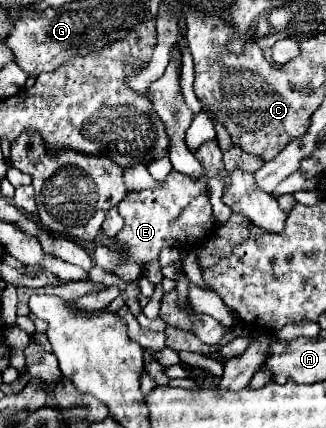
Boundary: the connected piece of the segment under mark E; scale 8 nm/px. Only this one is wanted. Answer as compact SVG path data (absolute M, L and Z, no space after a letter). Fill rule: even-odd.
M172 171L166 177L164 187L128 193L118 203L118 213L124 219L124 227L118 233L116 241L126 251L124 261L136 261L138 265L146 265L158 259L162 247L172 247L178 243L194 243L214 229L214 217L208 201L206 183L190 179L178 171Z

